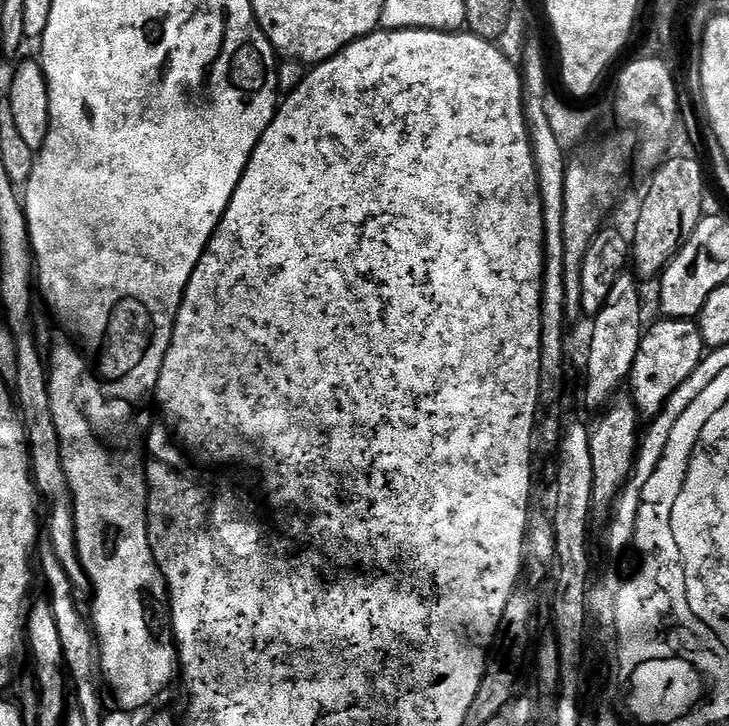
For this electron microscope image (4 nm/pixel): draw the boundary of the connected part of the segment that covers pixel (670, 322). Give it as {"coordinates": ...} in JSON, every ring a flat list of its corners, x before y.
{"coordinates":[[660,318,649,332,647,329,641,335,638,358,634,358,630,377,633,392,630,396,637,409,645,417,656,417,666,406,670,394,674,394,674,390,678,390,678,386,682,386,682,382,686,382,690,374,694,374,705,355,706,345,700,333,699,323,695,319]]}

